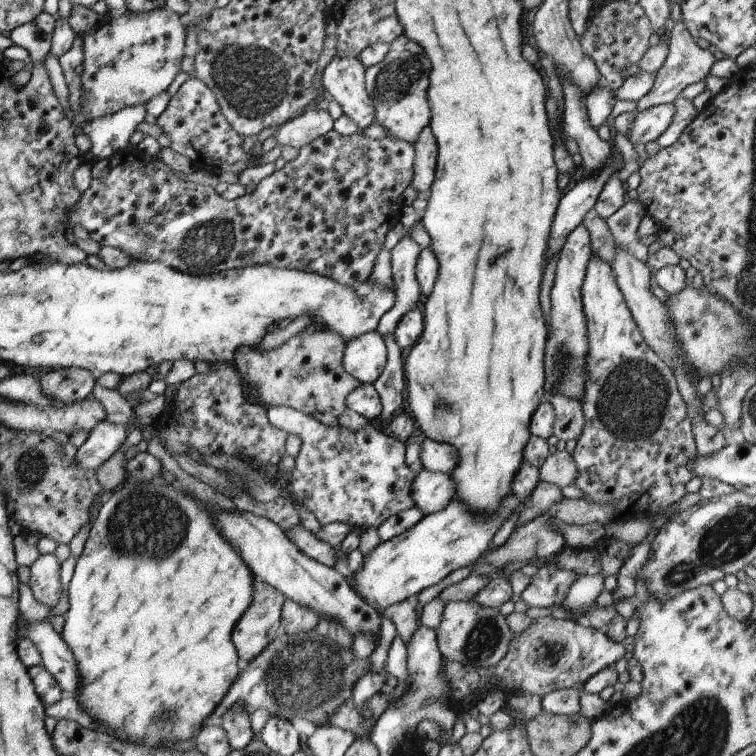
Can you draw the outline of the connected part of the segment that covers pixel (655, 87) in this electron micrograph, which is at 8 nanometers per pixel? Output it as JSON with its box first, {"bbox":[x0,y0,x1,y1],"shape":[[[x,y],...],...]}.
{"bbox":[635,22,717,112],"shape":[[[680,22],[670,23],[664,37],[668,43],[668,52],[661,67],[654,74],[655,78],[649,92],[637,101],[635,112],[641,112],[645,108],[657,106],[657,104],[672,103],[681,90],[689,84],[703,81],[713,63],[717,58],[709,50],[700,48],[693,40],[693,37],[685,30],[685,26]]]}

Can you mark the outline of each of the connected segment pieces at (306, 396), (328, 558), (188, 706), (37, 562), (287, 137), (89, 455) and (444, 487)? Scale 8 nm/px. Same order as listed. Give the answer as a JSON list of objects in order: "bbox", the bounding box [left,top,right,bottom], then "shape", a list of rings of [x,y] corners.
[{"bbox":[233,328,360,418],"shape":[[[320,328],[307,334],[303,329],[274,351],[259,350],[256,346],[236,348],[233,361],[243,382],[265,407],[286,406],[306,415],[329,412],[337,418],[347,409],[345,398],[349,392],[360,385],[343,370],[344,346],[345,341],[335,332]]]},{"bbox":[283,524,338,567],"shape":[[[300,524],[289,528],[289,530],[283,530],[283,534],[299,552],[312,558],[315,562],[321,562],[325,566],[333,567],[338,561],[334,547],[317,540],[313,533],[303,529]]]},{"bbox":[59,478,254,750],"shape":[[[125,478],[122,484],[108,493],[91,524],[88,537],[73,569],[71,579],[66,586],[69,607],[62,615],[63,628],[59,636],[69,647],[75,662],[77,662],[77,676],[79,686],[73,696],[79,708],[86,712],[93,722],[110,728],[113,738],[127,744],[139,744],[153,750],[165,750],[170,747],[166,743],[183,742],[192,739],[192,733],[203,726],[205,718],[215,710],[217,704],[235,677],[237,676],[237,658],[235,647],[231,642],[231,630],[249,606],[253,594],[254,577],[251,571],[241,562],[237,552],[221,538],[219,530],[215,528],[209,509],[204,507],[192,496],[180,490],[178,485],[167,484],[160,478],[151,482],[139,482]]]},{"bbox":[28,554,64,608],"shape":[[[55,554],[39,555],[29,566],[28,587],[35,600],[53,608],[64,587],[59,583],[59,560]]]},{"bbox":[273,105,333,149],"shape":[[[324,105],[308,108],[297,118],[285,122],[277,132],[273,134],[275,145],[293,146],[300,149],[302,146],[313,142],[315,138],[323,136],[332,129],[333,120],[327,113]]]},{"bbox":[74,419,127,470],"shape":[[[103,419],[88,433],[85,442],[76,449],[74,460],[85,470],[95,470],[107,460],[127,438],[123,424],[112,424]]]},{"bbox":[410,468,455,517],"shape":[[[422,468],[414,475],[410,495],[424,517],[445,508],[455,497],[455,488],[449,473],[431,472]]]}]

